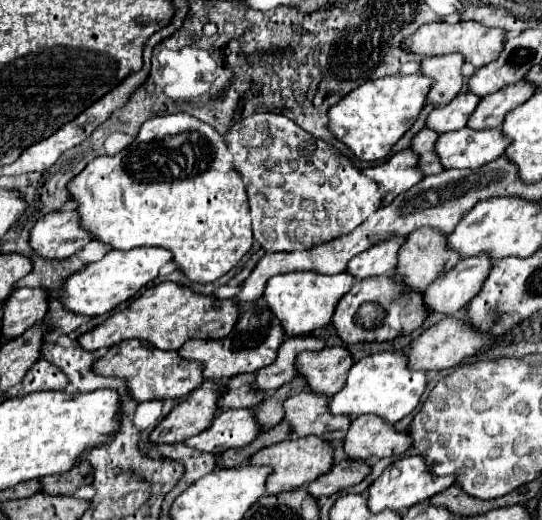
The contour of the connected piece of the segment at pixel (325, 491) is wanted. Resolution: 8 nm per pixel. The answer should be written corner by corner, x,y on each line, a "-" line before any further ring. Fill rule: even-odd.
340,461
336,465
332,465
332,469
324,475
320,475
316,481
312,481
310,485
306,485
308,495
312,495
314,499
322,499
322,497
330,497
334,493
340,493
356,483
360,483
366,475
368,475
370,467
364,461

